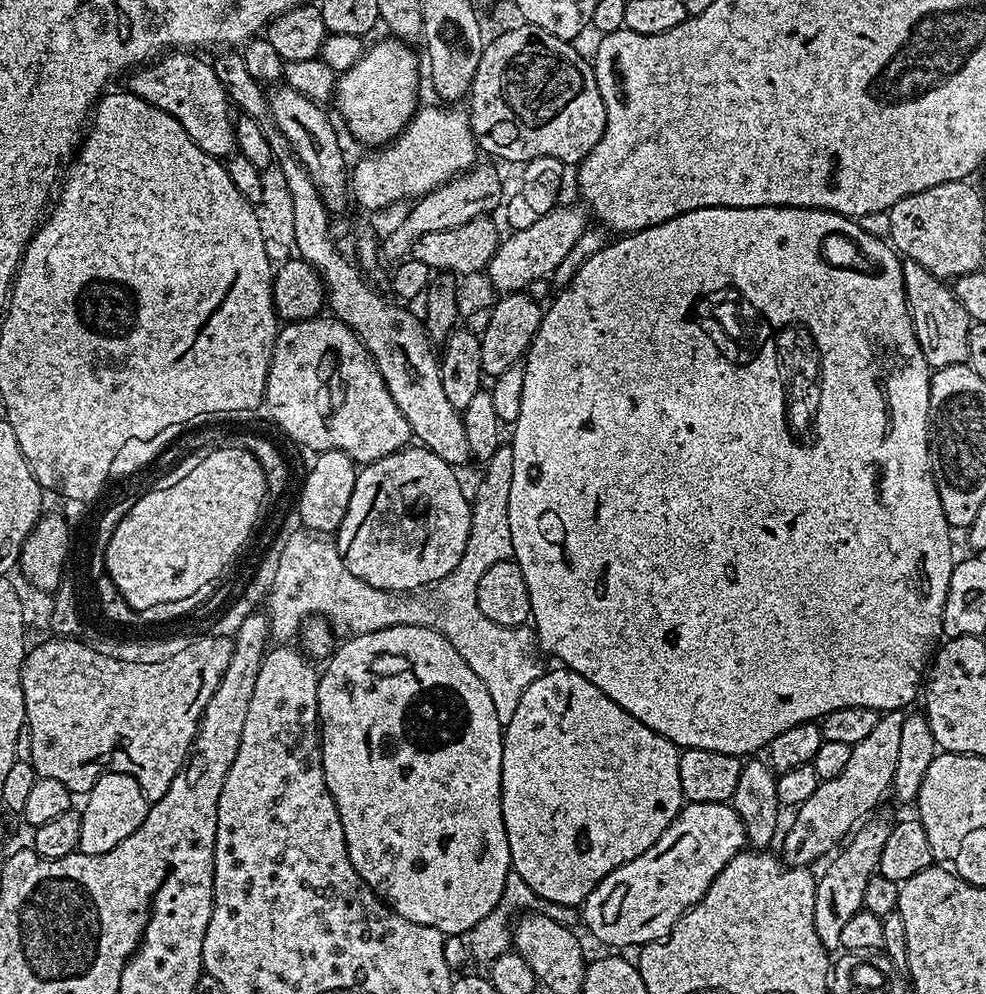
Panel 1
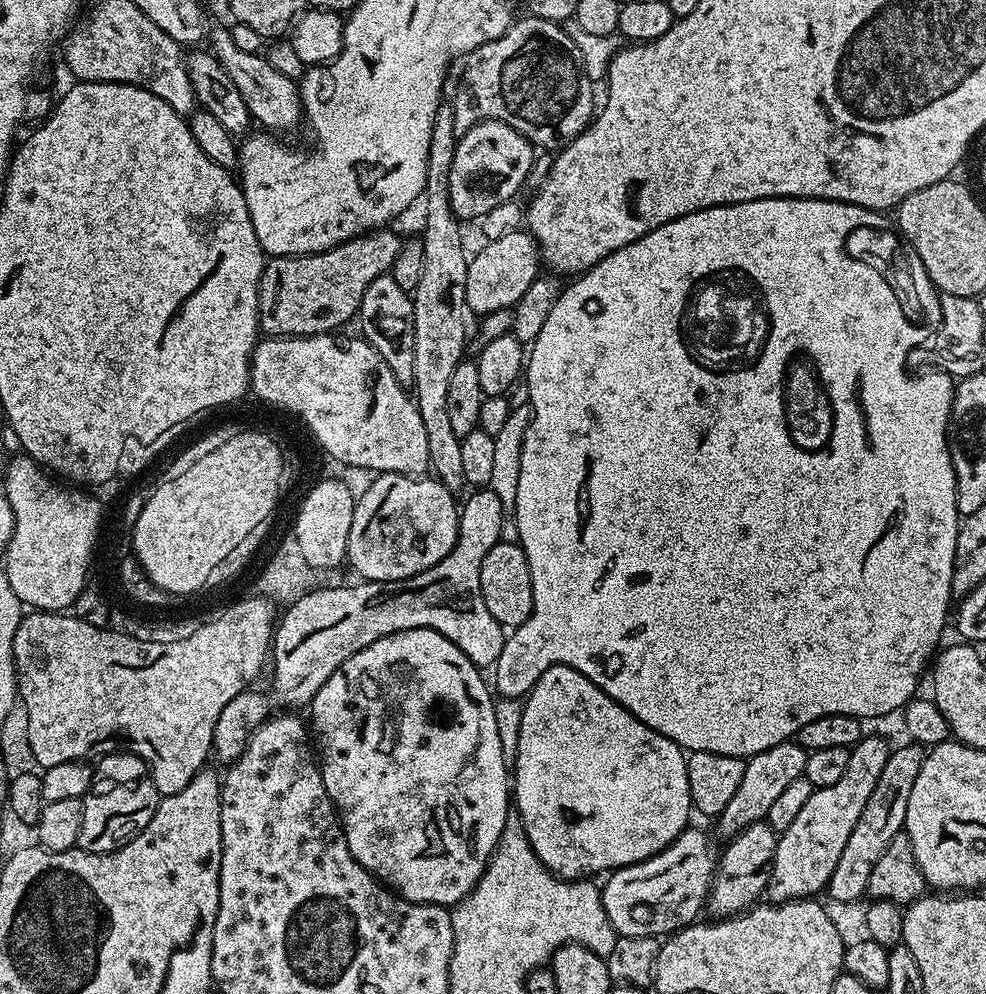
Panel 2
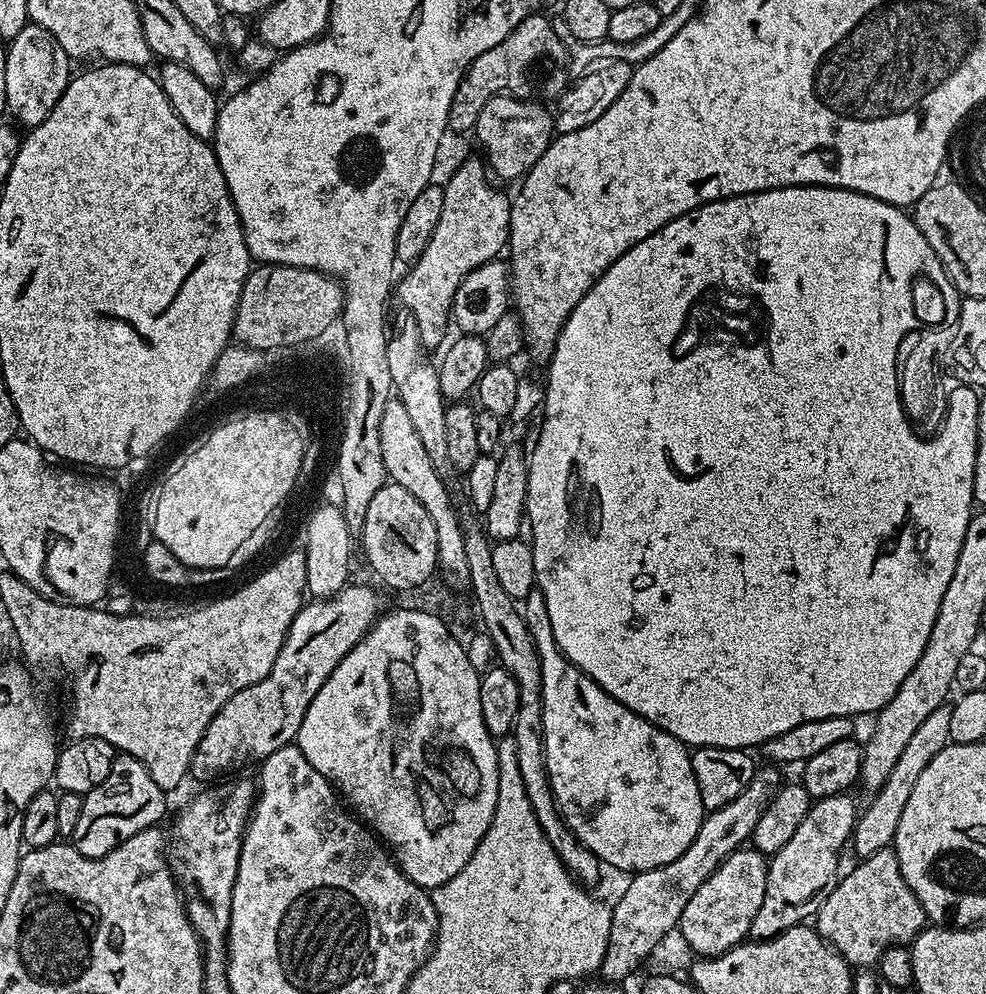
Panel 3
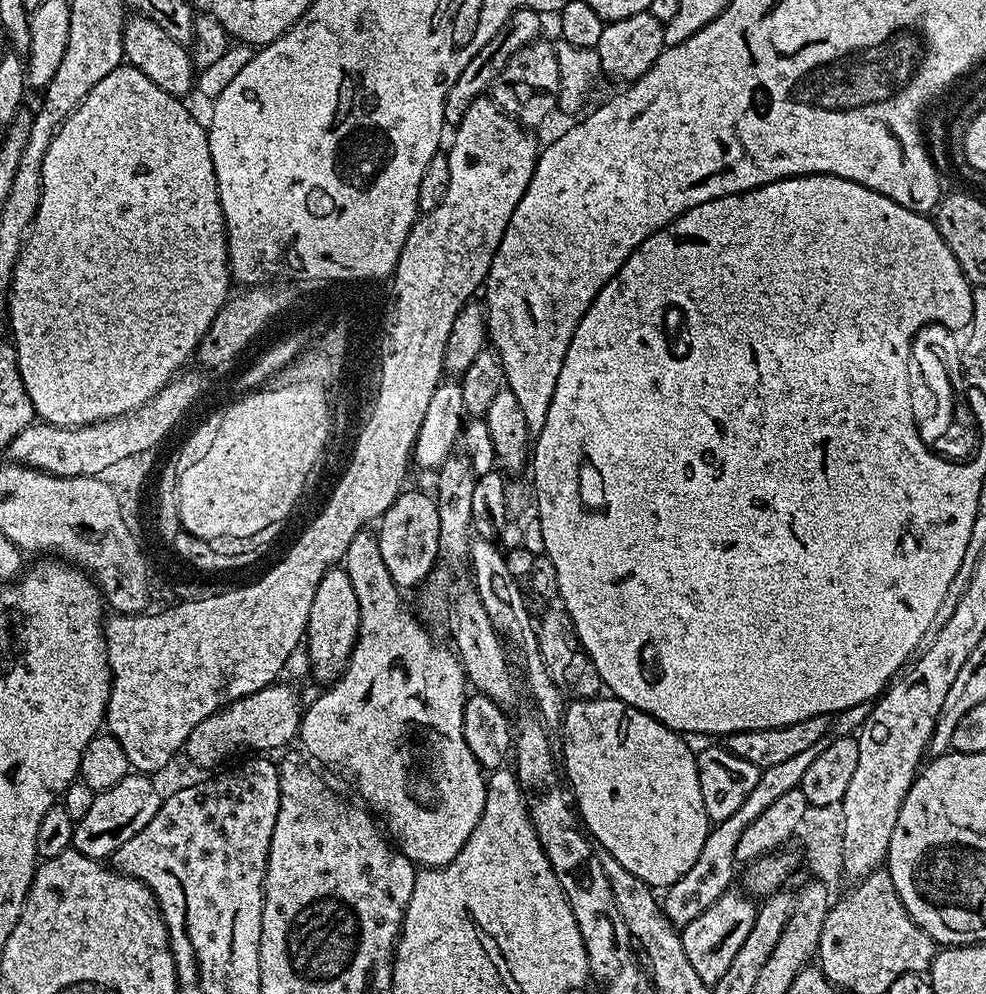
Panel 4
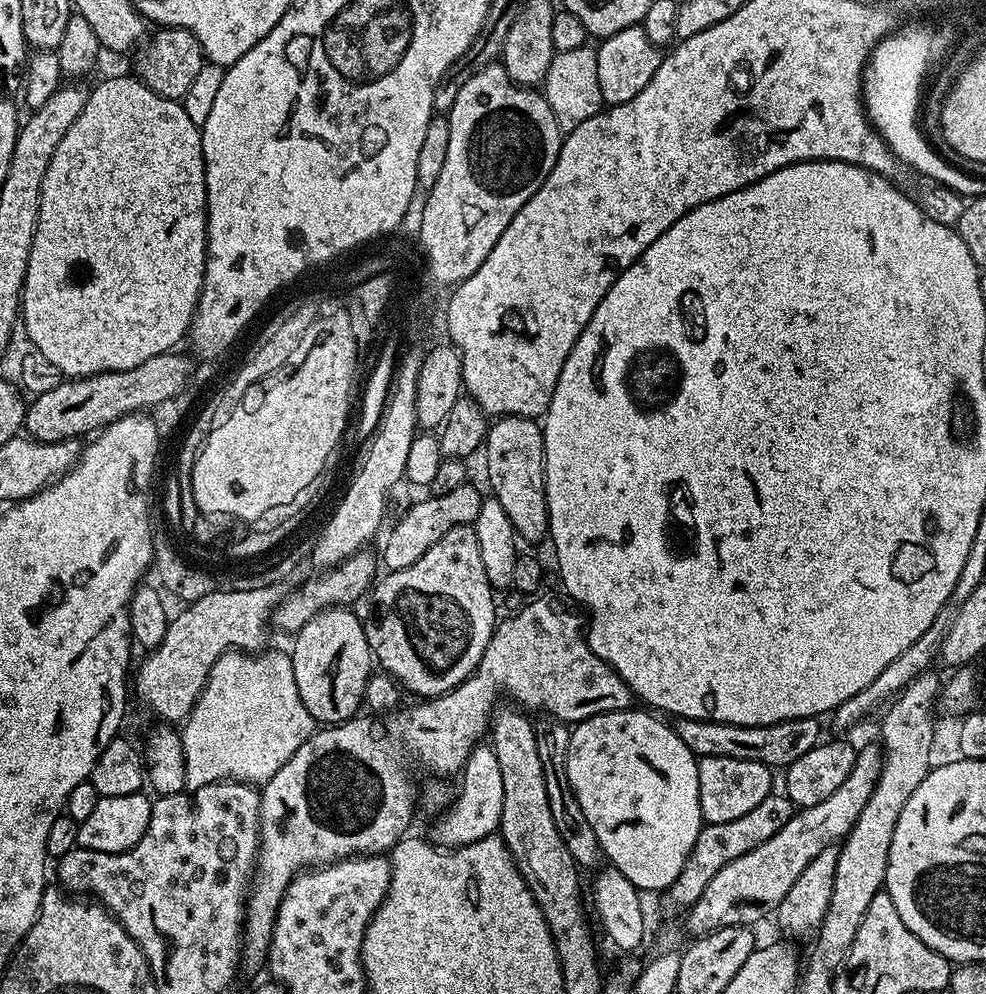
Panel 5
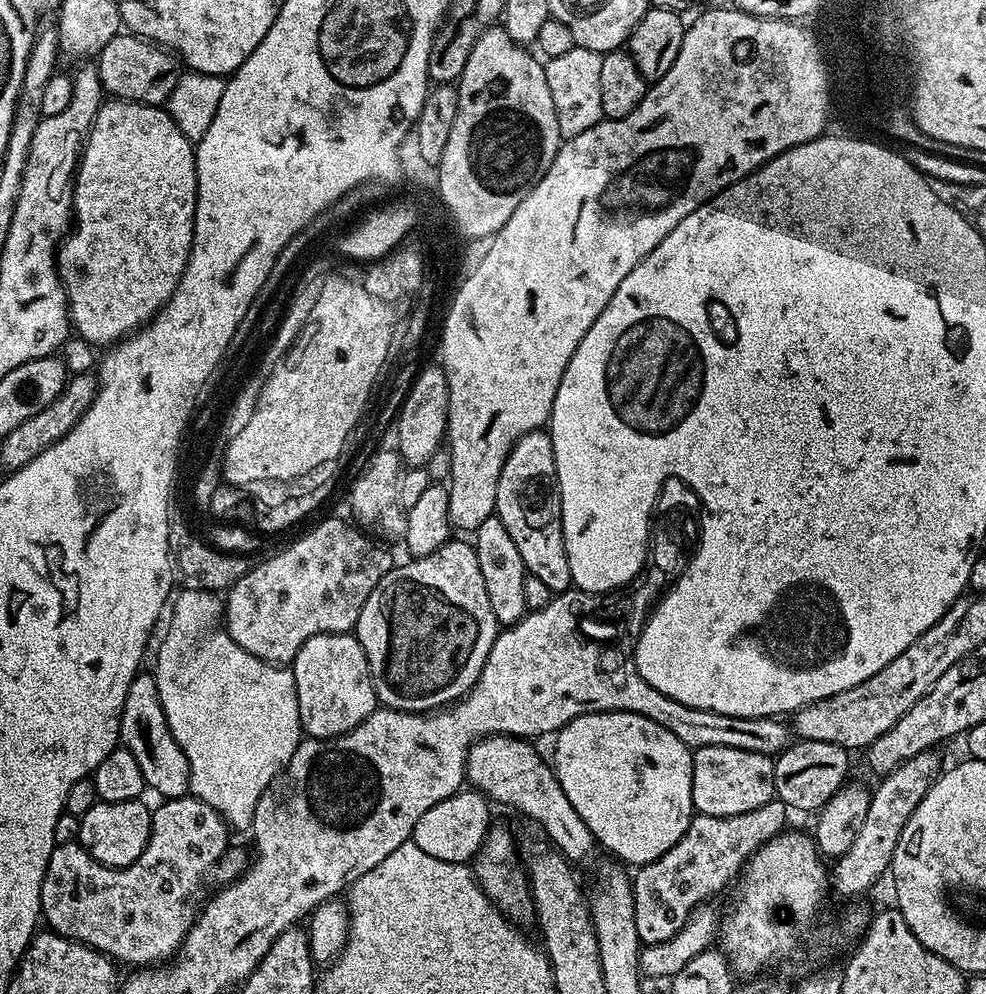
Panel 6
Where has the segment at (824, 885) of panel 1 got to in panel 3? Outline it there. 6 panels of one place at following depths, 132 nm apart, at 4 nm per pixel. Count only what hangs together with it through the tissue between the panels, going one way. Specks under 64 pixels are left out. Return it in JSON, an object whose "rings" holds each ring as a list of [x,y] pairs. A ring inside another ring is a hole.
{"rings":[[[942,706],[914,730],[910,742],[906,742],[906,750],[898,757],[894,770],[890,770],[890,778],[886,778],[877,792],[871,797],[868,809],[861,811],[856,818],[856,827],[850,837],[850,848],[857,852],[857,857],[863,858],[874,854],[878,850],[889,847],[895,841],[898,821],[902,819],[902,810],[906,810],[906,801],[918,783],[922,770],[934,762],[934,754],[938,754],[950,742],[950,707]]]}

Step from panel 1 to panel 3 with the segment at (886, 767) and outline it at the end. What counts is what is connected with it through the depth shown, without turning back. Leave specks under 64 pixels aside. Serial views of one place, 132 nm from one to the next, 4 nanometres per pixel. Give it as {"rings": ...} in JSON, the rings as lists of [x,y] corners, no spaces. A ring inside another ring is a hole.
{"rings":[[[845,794],[816,800],[806,818],[802,818],[802,826],[798,826],[790,842],[786,842],[786,846],[782,846],[782,850],[768,860],[766,895],[762,897],[758,914],[754,914],[750,933],[753,941],[773,940],[787,928],[811,921],[822,902],[830,898],[842,875],[840,851],[846,848],[856,827],[858,807],[850,797]]]}

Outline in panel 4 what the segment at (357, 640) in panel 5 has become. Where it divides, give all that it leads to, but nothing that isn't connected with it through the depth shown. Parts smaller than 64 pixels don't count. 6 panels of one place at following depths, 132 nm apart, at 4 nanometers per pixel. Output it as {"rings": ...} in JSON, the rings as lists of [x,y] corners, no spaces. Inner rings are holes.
{"rings":[[[343,567],[329,568],[320,585],[316,587],[314,606],[310,606],[310,618],[308,619],[308,630],[306,633],[308,664],[312,667],[313,678],[320,683],[320,686],[331,684],[333,680],[336,680],[343,674],[352,653],[352,647],[356,644],[356,635],[359,629],[360,611],[358,610],[358,597],[354,595],[354,586],[350,586],[350,578],[344,573]]]}

